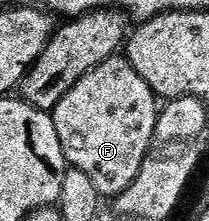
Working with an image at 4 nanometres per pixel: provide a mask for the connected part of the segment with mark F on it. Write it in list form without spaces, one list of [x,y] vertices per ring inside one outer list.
[[[127,56],[111,57],[106,59],[106,63],[98,63],[94,71],[86,71],[86,75],[82,75],[82,79],[78,79],[78,83],[74,83],[66,95],[62,95],[50,112],[69,166],[83,171],[94,182],[94,187],[98,187],[101,198],[115,199],[122,191],[126,191],[126,187],[130,187],[130,183],[134,183],[142,163],[150,156],[151,149],[148,148],[154,145],[158,98],[146,79],[134,71]]]

